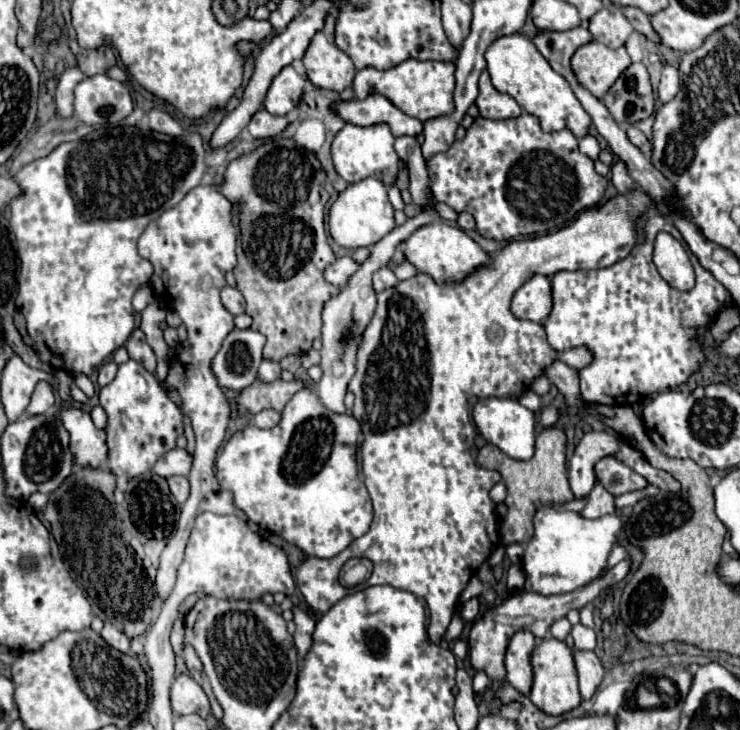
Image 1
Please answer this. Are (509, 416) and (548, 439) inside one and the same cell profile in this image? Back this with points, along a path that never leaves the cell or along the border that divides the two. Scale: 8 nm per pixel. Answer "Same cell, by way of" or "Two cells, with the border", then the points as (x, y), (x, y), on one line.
Two cells, with the border (486, 443), (494, 444), (501, 452), (504, 452), (511, 458), (515, 458), (515, 460), (525, 461), (530, 460), (533, 454), (535, 454), (537, 434)

